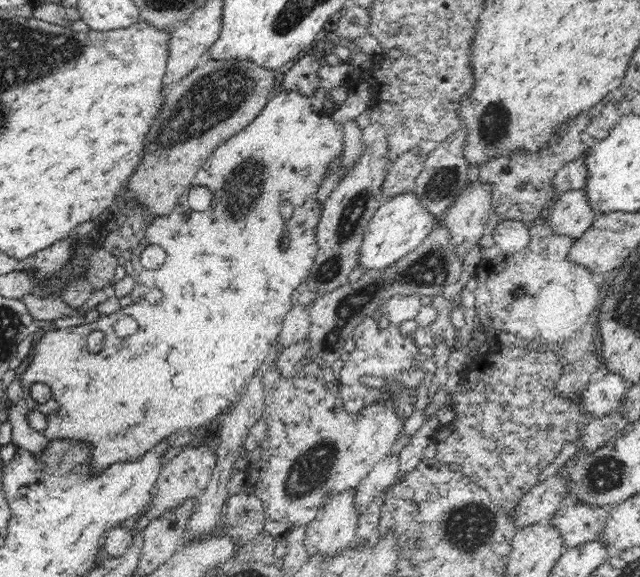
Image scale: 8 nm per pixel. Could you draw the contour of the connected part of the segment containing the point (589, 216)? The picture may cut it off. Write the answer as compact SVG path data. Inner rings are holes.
M584 187L558 194L553 212L547 221L550 221L555 234L578 239L594 223L597 216L600 214L590 205Z

